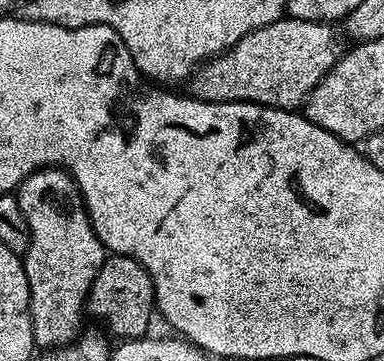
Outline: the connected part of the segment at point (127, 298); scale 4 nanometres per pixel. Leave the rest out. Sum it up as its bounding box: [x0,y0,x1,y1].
[85,256,156,339]

